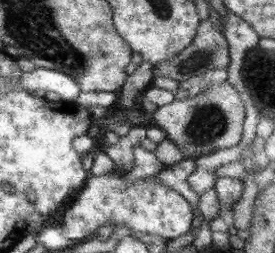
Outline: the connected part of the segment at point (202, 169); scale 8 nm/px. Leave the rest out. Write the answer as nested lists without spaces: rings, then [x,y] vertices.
[[[238,145],[195,158],[195,169],[186,178],[190,189],[198,195],[209,190],[216,183],[215,169],[230,161],[240,161],[244,151],[245,146]]]

